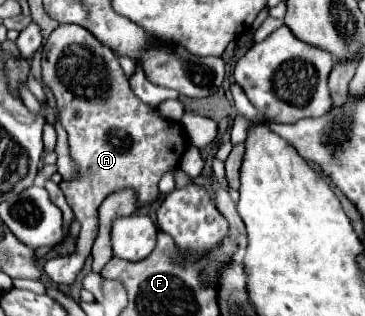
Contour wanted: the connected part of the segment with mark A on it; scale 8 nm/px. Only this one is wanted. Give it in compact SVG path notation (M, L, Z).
M60 24L50 34L42 48L42 78L56 96L60 122L68 132L70 158L78 166L72 180L60 182L60 190L82 224L78 252L57 256L44 264L44 272L58 286L70 286L96 240L100 204L112 192L130 188L142 208L158 200L158 180L166 172L174 174L176 188L192 184L192 178L180 168L180 158L190 142L178 122L162 118L132 92L118 56L82 26Z

